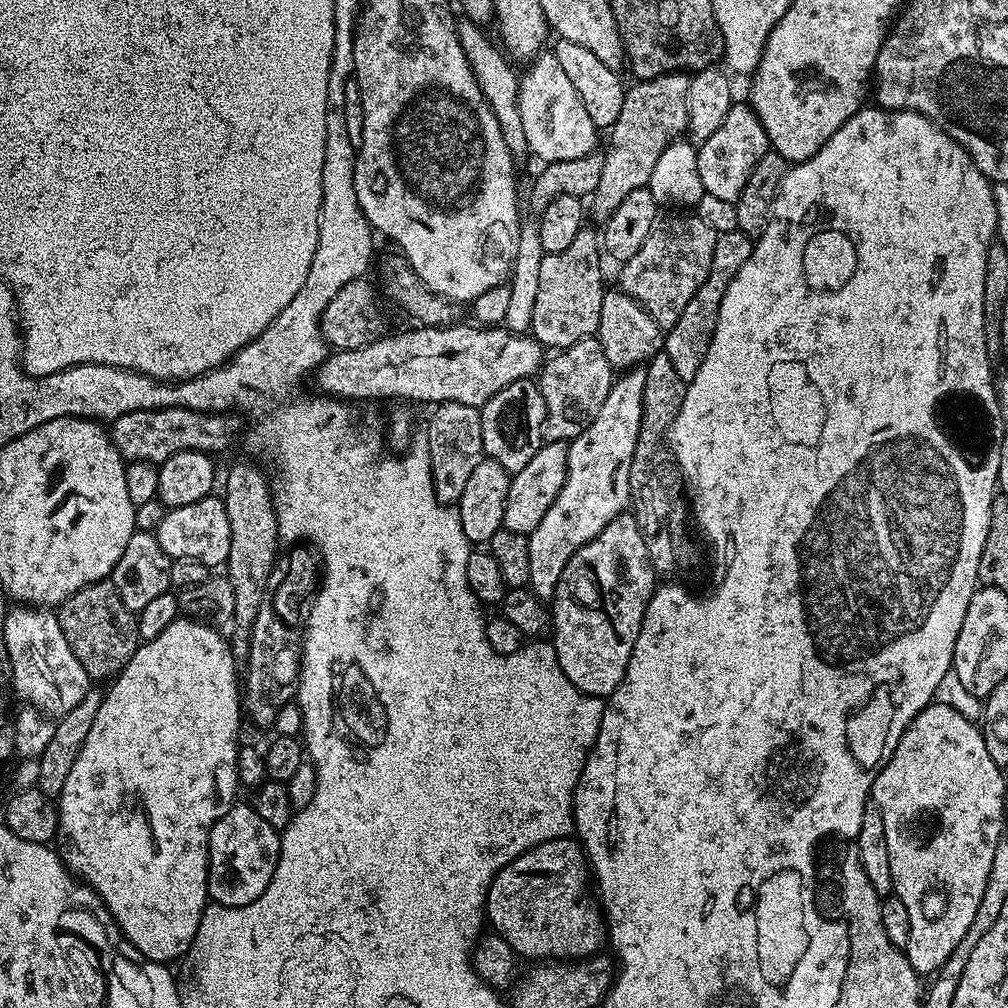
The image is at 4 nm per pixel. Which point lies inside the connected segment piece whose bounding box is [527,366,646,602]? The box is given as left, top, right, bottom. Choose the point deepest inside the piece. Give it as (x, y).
(597, 488)

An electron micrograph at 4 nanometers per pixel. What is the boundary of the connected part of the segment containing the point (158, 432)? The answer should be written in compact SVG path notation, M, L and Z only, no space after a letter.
M189 408L134 410L111 421L110 435L118 454L126 462L137 460L159 465L182 450L217 454L224 452L236 439L241 439L241 417L226 412L199 412Z

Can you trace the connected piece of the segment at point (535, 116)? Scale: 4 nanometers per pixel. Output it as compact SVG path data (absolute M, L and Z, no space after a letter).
M545 50L528 67L530 68L519 77L519 112L522 114L528 152L544 164L574 160L595 153L600 130L591 121L578 90L571 85L556 54Z

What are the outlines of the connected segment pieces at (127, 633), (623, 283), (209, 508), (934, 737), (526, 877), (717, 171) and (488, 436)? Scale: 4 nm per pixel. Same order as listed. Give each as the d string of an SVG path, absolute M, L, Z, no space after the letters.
M111 579L99 580L97 584L78 590L64 604L59 605L58 615L62 634L66 634L66 642L70 642L70 650L74 650L74 658L82 662L82 670L86 670L89 681L111 681L130 662L141 643L136 633L136 616L122 606L122 598L118 598L118 590Z
M694 214L657 219L646 242L642 242L642 250L619 265L619 291L630 294L630 298L638 301L646 314L658 322L660 329L672 328L674 322L682 318L682 310L686 310L698 286L706 282L706 274L710 274L710 258L714 258L717 235Z
M216 494L198 502L190 502L190 506L167 509L154 535L164 553L172 557L173 561L193 560L216 570L226 564L230 553L230 523L226 516L226 506L223 499Z
M933 702L924 708L912 721L910 726L902 734L890 762L874 778L874 786L870 797L871 803L878 806L882 814L882 822L886 825L886 846L890 850L890 870L892 871L892 886L894 895L906 906L910 914L910 942L906 949L906 955L910 966L924 978L931 977L939 972L940 967L947 962L950 954L954 954L954 946L962 942L966 930L970 930L970 922L974 922L974 913L978 911L978 902L982 902L982 890L986 890L986 882L990 874L990 862L994 862L994 850L1000 845L1004 832L1004 775L994 758L986 754L986 742L983 731L976 728L969 717L958 714L950 706Z
M565 838L563 840L550 840L542 842L537 848L532 848L529 852L523 852L514 862L510 862L504 869L490 881L488 885L488 900L484 903L487 923L491 931L500 935L511 946L517 957L524 956L528 962L571 962L573 960L582 960L592 958L597 955L596 952L603 944L606 944L606 917L597 901L588 897L588 888L590 892L590 865L587 855L584 851L584 845L576 838Z
M733 102L722 126L718 126L718 130L714 130L714 134L710 134L710 138L703 140L696 148L698 175L705 192L735 204L754 166L758 166L758 158L765 156L768 151L770 141L764 123L759 120L752 105L748 102Z
M535 379L510 382L506 390L498 390L480 409L482 418L482 446L487 459L498 462L509 474L522 470L530 458L540 449L544 440L546 402Z

